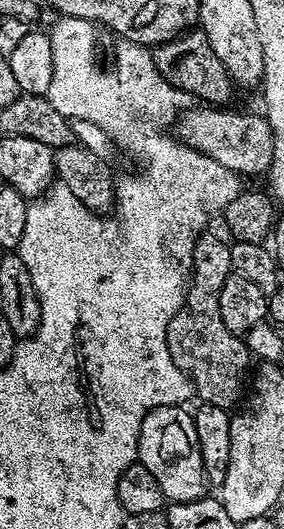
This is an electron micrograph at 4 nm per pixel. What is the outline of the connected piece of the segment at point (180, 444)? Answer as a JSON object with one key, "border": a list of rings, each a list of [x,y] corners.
{"border":[[[171,404],[158,406],[142,418],[142,430],[138,434],[138,462],[154,474],[158,486],[162,486],[165,501],[194,502],[206,495],[209,487],[202,466],[202,454],[198,446],[198,430],[191,411],[184,406]]]}

